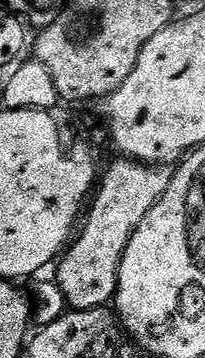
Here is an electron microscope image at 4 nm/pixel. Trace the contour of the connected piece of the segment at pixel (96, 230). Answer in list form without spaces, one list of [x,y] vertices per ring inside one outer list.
[[[122,156],[116,159],[104,174],[102,171],[85,221],[58,263],[63,273],[63,294],[68,298],[71,310],[98,310],[114,299],[119,291],[119,269],[125,248],[129,248],[129,240],[133,232],[137,232],[137,224],[149,216],[149,208],[165,196],[171,183],[172,171],[166,165],[137,162],[134,158]]]

